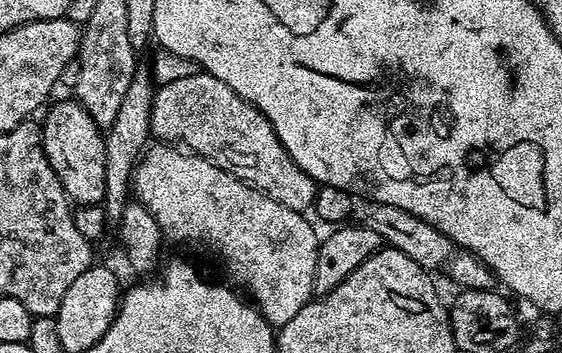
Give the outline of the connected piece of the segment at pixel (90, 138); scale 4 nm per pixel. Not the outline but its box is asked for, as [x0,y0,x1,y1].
[42,98,106,205]

